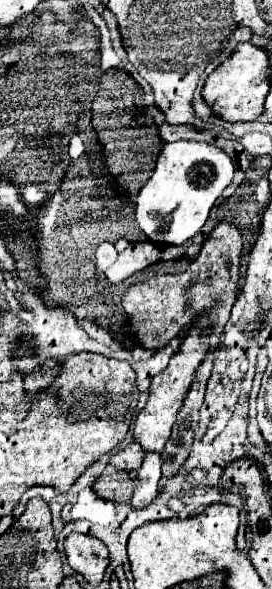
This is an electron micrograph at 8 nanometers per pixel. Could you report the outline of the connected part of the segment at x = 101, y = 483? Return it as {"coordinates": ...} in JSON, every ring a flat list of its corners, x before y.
{"coordinates":[[107,465,105,471,95,479,93,491,103,499,125,503,131,495,131,479,125,471,115,469,113,465]]}

